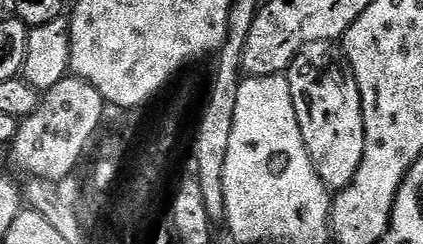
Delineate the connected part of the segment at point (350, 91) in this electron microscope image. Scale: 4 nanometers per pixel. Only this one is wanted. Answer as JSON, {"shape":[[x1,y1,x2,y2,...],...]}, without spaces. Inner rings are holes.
{"shape":[[338,42,308,44,292,60,284,76,290,85,306,151,320,180,331,192,344,189,352,184,364,156,364,116,360,88,356,88,356,76,346,63,341,45]]}

